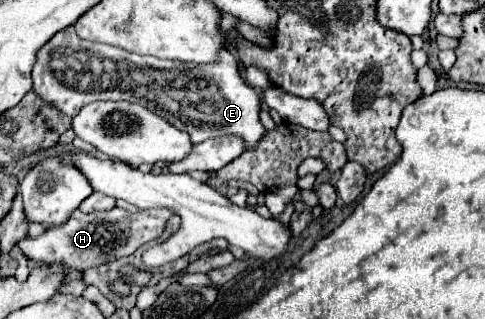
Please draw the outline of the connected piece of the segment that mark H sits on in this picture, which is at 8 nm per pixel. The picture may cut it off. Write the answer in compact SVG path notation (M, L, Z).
M113 208L107 212L91 212L91 214L81 214L79 210L75 210L63 226L43 232L39 238L25 238L19 242L19 248L29 260L37 264L65 262L71 270L83 272L91 266L99 266L129 256L139 246L159 238L171 216L173 210L139 210L133 214L121 208Z

